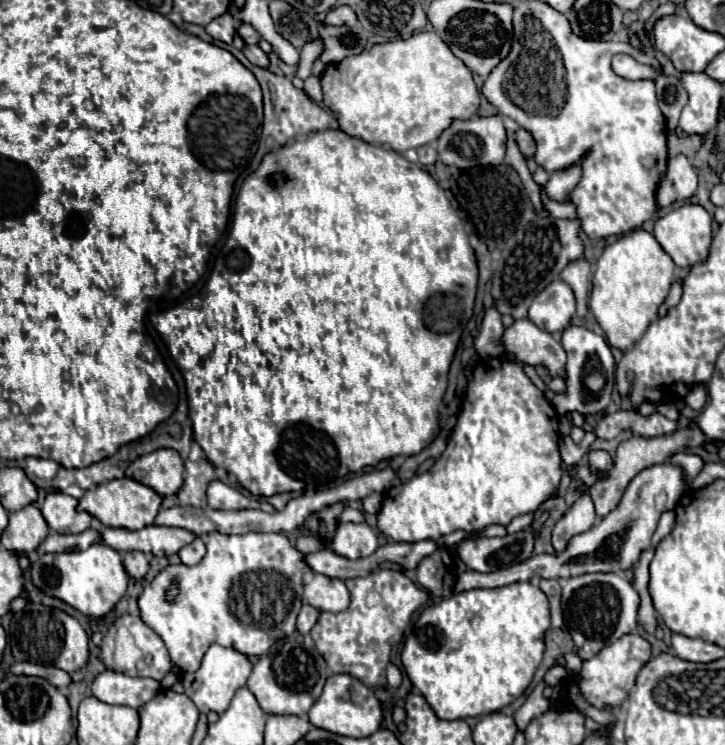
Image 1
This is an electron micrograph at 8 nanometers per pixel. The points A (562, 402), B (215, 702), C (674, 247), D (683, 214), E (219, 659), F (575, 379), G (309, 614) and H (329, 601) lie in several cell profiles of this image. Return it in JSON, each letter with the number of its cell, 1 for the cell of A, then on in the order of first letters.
{"A":1,"B":2,"C":3,"D":3,"E":2,"F":1,"G":4,"H":5}

